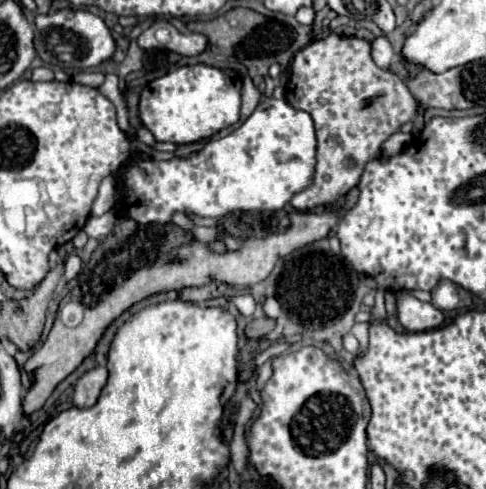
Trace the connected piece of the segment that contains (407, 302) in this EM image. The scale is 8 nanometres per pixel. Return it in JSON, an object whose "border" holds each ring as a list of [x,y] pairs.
{"border":[[[397,292],[395,294],[395,308],[397,308],[397,320],[405,330],[423,332],[433,330],[443,324],[443,312],[437,310],[433,304],[419,302],[409,292]]]}

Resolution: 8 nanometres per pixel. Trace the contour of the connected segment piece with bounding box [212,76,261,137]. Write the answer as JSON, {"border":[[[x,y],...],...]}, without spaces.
{"border":[[[247,76],[247,78],[243,80],[243,106],[241,106],[241,118],[239,118],[239,121],[235,125],[228,127],[228,129],[225,128],[221,130],[212,137],[223,137],[237,129],[247,118],[249,118],[249,116],[251,116],[251,112],[253,112],[255,106],[259,104],[259,98],[261,98],[259,90],[253,86],[251,78]]]}

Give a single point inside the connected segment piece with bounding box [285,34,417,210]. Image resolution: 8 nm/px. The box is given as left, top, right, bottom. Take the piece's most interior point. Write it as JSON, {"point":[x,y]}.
{"point":[356,106]}

